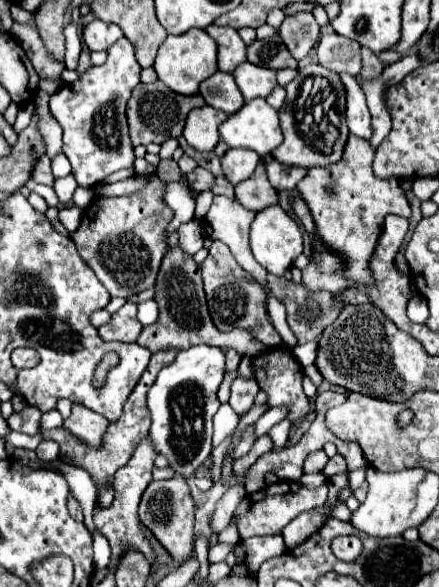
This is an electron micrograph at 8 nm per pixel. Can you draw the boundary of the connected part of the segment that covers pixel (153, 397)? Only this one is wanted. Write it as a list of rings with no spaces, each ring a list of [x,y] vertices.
[[[198,344],[194,348],[182,350],[178,352],[176,360],[168,366],[164,366],[156,378],[156,382],[152,384],[152,388],[148,390],[148,410],[152,416],[152,424],[150,424],[150,440],[152,440],[152,448],[156,448],[156,454],[164,456],[170,464],[170,468],[174,470],[176,476],[190,480],[196,470],[204,464],[204,460],[210,456],[212,450],[212,418],[220,406],[218,402],[218,386],[222,382],[224,376],[224,354],[220,348],[216,346],[208,346],[208,344]]]

